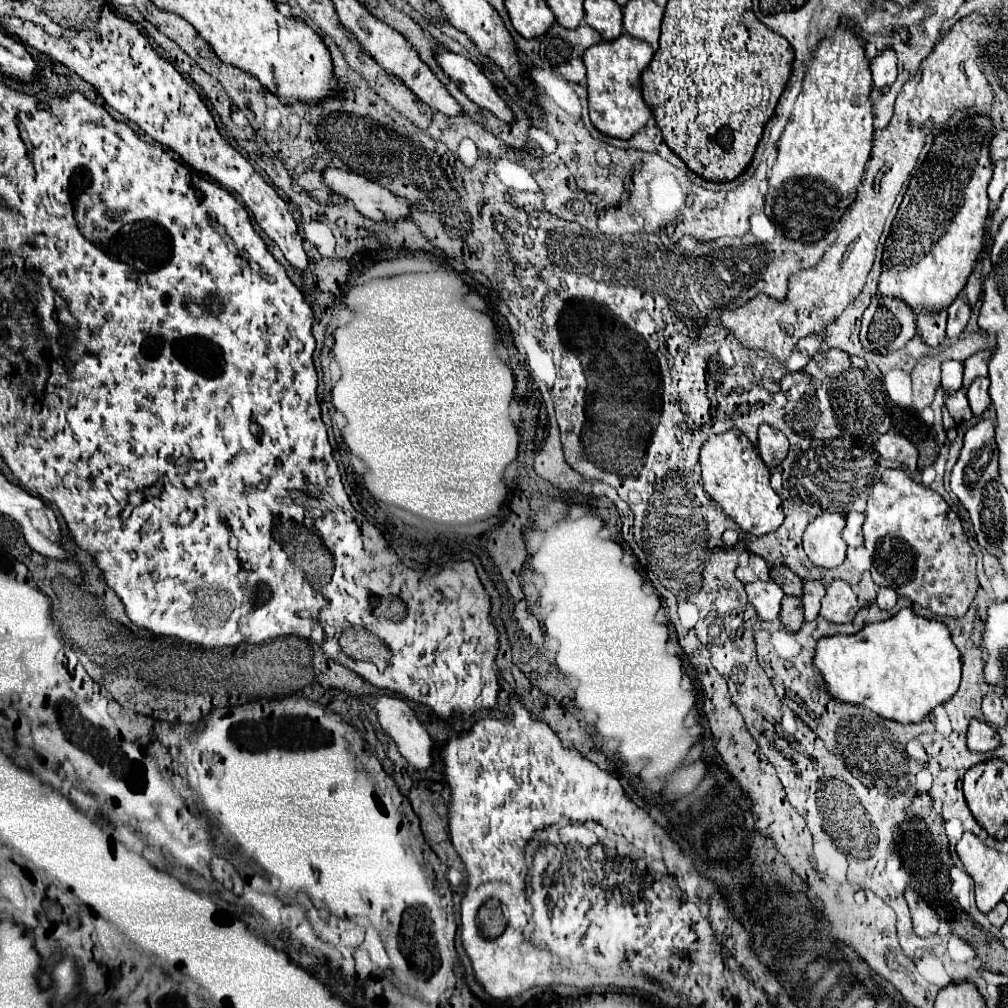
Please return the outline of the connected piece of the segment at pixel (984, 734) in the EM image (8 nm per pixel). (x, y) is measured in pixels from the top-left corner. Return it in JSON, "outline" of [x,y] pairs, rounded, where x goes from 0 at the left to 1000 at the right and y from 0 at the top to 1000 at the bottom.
{"outline":[[[964,713],[960,719],[960,725],[958,725],[958,739],[962,745],[978,747],[992,739],[992,731],[990,731],[988,723],[982,721],[978,715]]]}

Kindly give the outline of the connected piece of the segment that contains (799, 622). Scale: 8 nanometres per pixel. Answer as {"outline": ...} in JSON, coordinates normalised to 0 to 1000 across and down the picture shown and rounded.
{"outline":[[[778,592],[776,606],[774,606],[774,616],[786,628],[790,628],[798,620],[798,604],[796,604],[796,596],[792,592]]]}

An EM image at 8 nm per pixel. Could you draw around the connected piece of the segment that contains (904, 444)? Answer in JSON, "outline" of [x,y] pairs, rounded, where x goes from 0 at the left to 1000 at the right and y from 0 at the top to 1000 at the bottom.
{"outline":[[[889,430],[873,432],[869,438],[869,447],[879,455],[893,457],[903,469],[911,467],[911,447],[895,432],[889,432]]]}

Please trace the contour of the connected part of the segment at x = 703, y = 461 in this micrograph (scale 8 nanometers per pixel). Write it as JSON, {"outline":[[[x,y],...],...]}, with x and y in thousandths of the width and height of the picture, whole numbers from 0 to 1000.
{"outline":[[[732,426],[714,432],[704,432],[694,445],[694,471],[700,489],[714,505],[730,517],[730,521],[746,531],[760,531],[770,527],[776,517],[776,499],[772,489],[764,483],[764,467],[744,436]]]}

